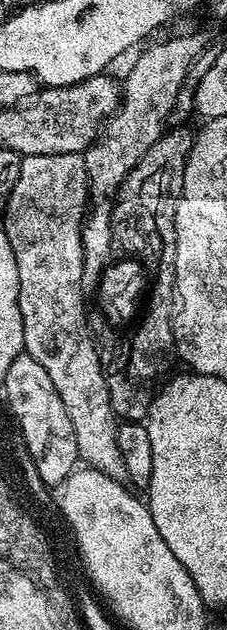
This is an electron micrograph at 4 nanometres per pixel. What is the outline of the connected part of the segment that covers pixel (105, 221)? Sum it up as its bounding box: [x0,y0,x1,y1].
[81,32,209,293]

